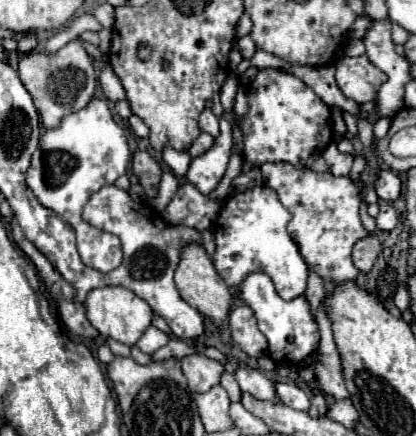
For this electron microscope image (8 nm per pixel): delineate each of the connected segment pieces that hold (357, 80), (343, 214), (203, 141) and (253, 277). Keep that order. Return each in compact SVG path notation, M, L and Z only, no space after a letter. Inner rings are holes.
M366 55L344 57L336 63L336 85L348 99L354 99L360 105L372 101L374 91L378 91L382 83L386 83L386 75L366 61Z
M266 163L260 167L264 181L276 191L280 203L292 213L288 231L296 239L310 269L316 269L326 285L354 281L358 269L352 263L352 249L368 231L360 221L360 191L350 177L334 177L330 173L316 173L310 169L296 169L288 163Z
M200 133L200 137L192 143L192 147L188 149L188 153L192 157L198 157L198 155L204 155L212 145L216 143L216 139L212 135L206 135L206 133Z
M250 273L246 281L240 285L240 297L246 305L252 307L260 331L266 335L270 347L270 357L276 363L304 363L308 357L312 357L320 345L320 333L318 323L310 311L308 299L302 295L294 301L284 301L276 291L274 283L266 273Z

